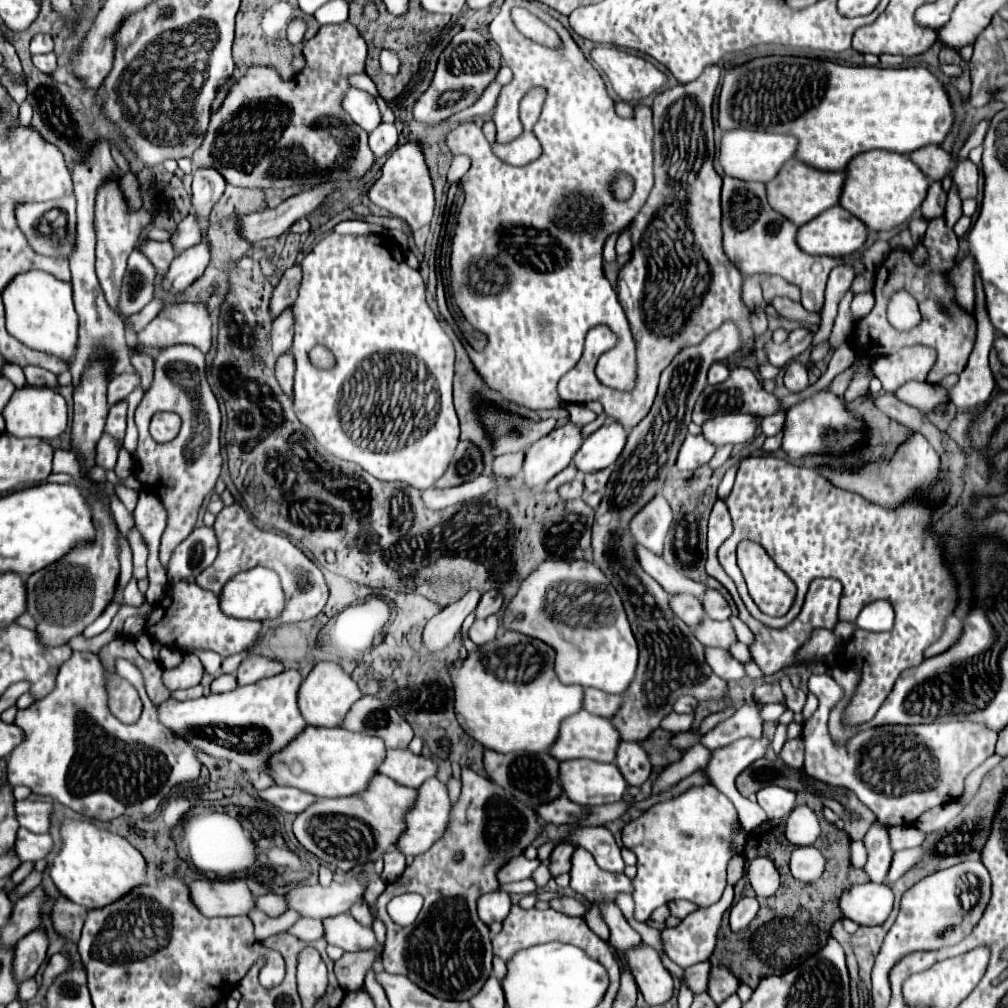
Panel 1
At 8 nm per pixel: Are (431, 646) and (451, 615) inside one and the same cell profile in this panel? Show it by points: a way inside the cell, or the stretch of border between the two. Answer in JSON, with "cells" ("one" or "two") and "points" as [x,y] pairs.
{"cells":"one","points":[[441,631]]}

